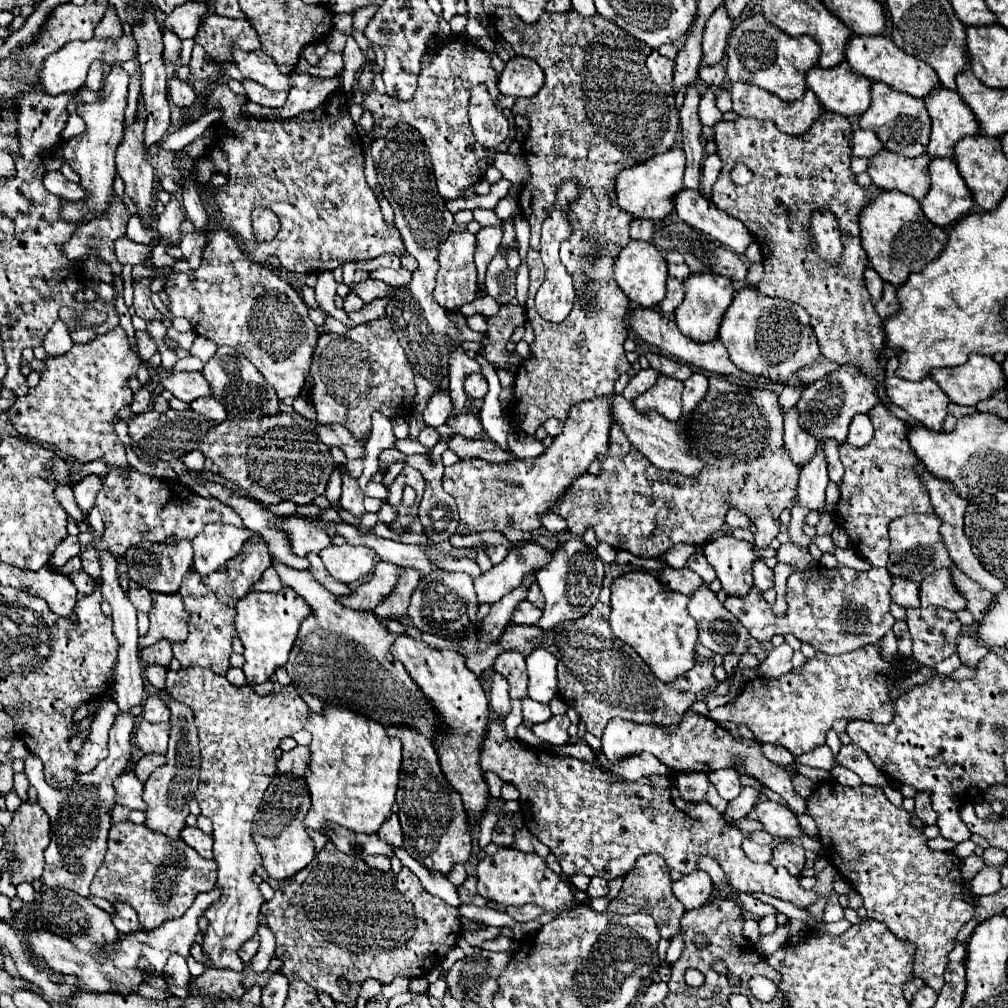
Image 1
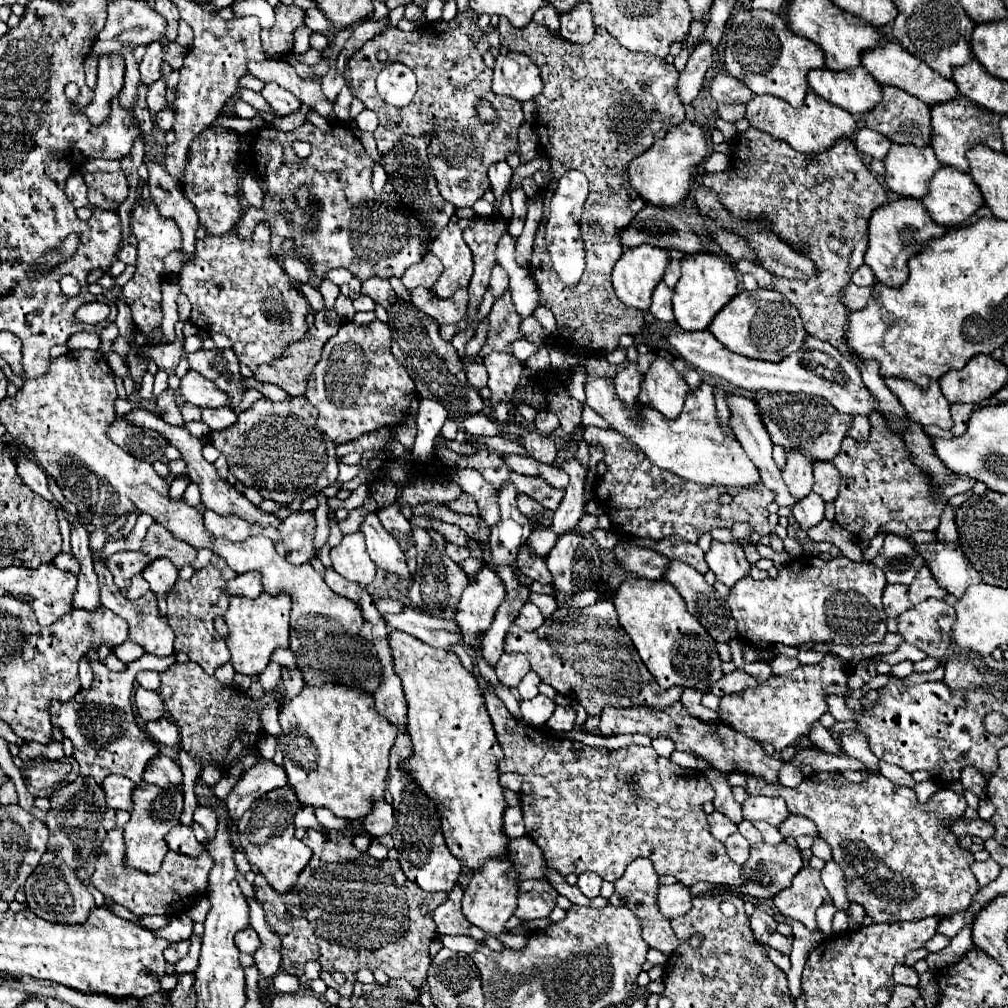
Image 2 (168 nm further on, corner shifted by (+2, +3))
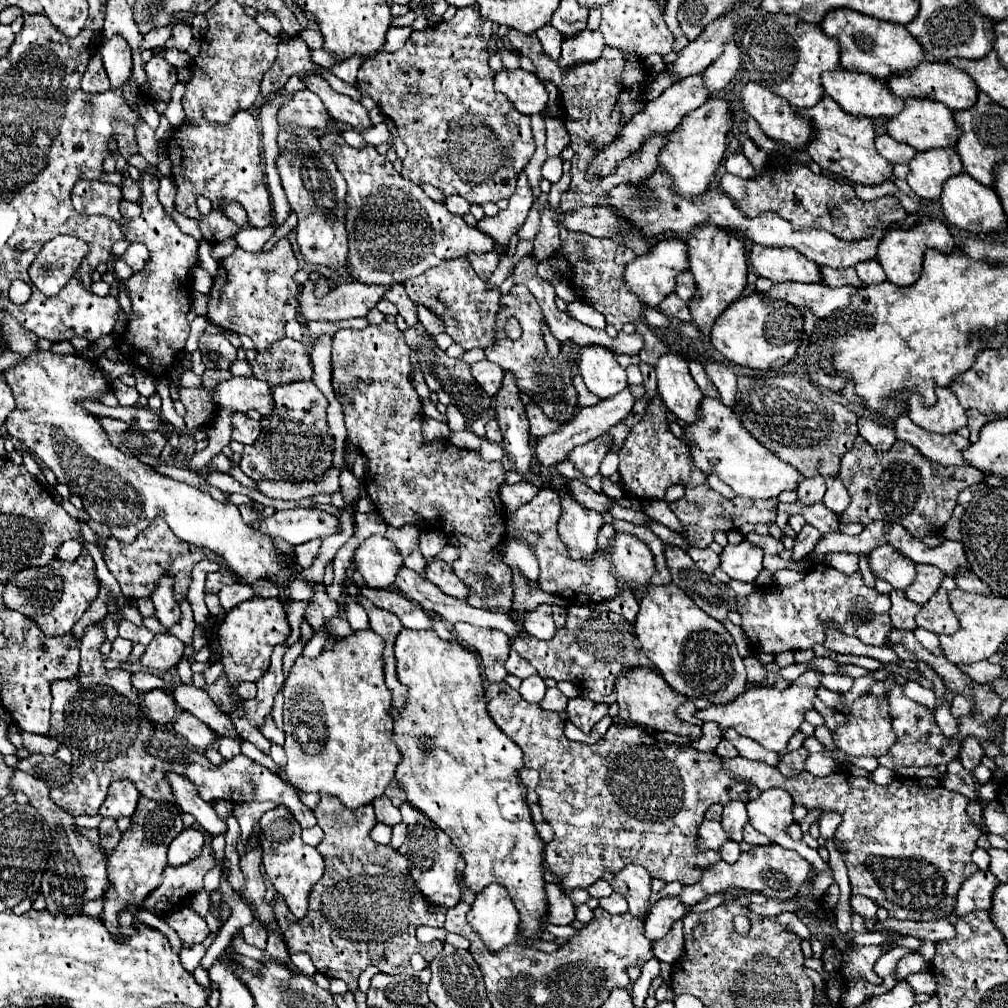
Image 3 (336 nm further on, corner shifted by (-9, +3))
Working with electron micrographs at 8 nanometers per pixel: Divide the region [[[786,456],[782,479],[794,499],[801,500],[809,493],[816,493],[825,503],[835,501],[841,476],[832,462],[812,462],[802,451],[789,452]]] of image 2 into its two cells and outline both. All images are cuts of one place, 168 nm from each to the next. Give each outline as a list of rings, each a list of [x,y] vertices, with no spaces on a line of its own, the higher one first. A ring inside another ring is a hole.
[[[802,451],[786,453],[786,467],[782,471],[782,479],[785,480],[790,495],[794,499],[801,500],[812,493],[814,484],[813,462]]]
[[[813,462],[814,484],[812,493],[816,493],[825,503],[833,503],[840,487],[841,476],[832,462]]]

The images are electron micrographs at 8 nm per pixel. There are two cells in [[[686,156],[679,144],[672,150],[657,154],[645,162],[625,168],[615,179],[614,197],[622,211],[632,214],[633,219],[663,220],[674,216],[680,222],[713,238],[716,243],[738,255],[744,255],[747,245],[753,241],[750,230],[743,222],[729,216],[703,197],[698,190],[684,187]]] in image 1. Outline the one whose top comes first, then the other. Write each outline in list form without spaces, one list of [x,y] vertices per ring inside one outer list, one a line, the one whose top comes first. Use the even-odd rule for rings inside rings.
[[[679,144],[672,150],[657,154],[645,162],[625,168],[615,179],[614,197],[622,211],[632,214],[633,219],[663,220],[671,218],[672,196],[684,188],[686,156]]]
[[[684,187],[675,193],[675,195],[672,196],[672,213],[680,222],[694,228],[699,231],[699,233],[709,235],[716,243],[720,243],[720,245],[731,250],[731,252],[735,252],[735,254],[743,256],[747,245],[750,245],[750,242],[753,241],[753,234],[743,225],[743,222],[729,216],[729,214],[723,212],[723,210],[719,210],[710,200],[704,198],[698,190]]]

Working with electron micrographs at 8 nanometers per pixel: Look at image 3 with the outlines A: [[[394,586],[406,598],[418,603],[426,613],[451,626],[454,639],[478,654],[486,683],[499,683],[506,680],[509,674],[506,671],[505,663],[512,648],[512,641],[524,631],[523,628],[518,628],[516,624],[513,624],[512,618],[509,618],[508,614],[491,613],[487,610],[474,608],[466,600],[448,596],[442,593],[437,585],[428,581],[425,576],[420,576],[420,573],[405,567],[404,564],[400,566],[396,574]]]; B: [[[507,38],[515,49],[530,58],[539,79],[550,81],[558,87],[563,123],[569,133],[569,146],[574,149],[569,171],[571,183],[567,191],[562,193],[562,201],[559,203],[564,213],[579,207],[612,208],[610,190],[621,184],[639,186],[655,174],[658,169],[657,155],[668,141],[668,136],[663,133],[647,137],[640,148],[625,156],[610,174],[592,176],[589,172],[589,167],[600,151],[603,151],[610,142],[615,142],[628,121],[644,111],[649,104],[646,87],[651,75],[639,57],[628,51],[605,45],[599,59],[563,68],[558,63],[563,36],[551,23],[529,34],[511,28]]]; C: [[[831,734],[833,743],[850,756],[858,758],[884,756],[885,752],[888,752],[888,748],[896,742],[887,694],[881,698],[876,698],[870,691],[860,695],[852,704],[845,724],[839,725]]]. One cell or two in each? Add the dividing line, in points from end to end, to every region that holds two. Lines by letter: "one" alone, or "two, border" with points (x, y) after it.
A: two, border (451, 626), (457, 621), (464, 621), (478, 626), (495, 628), (504, 632), (511, 641)
B: two, border (535, 31), (542, 49), (550, 57), (557, 60)
C: one

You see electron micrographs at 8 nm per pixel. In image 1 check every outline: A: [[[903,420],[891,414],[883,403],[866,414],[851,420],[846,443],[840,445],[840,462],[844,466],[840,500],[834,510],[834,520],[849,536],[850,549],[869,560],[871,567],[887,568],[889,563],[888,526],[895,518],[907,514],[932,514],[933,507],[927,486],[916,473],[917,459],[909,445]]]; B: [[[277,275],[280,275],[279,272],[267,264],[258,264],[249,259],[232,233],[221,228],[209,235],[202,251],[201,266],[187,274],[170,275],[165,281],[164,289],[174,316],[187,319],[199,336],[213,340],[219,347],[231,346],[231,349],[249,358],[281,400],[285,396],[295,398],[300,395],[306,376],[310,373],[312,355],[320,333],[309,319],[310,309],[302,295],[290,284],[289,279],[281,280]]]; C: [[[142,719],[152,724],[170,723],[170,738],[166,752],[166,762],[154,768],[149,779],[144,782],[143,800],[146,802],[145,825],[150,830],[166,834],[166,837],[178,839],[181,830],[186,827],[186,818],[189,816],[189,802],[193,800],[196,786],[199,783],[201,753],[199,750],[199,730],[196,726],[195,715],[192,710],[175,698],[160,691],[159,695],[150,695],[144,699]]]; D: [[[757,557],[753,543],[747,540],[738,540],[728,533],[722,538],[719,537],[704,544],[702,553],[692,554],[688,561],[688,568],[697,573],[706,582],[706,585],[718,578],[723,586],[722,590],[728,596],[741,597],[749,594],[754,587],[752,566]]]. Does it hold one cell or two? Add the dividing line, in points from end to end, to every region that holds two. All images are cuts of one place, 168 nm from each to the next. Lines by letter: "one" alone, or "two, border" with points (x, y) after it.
A: two, border (866, 416), (873, 426), (871, 439), (860, 447), (845, 443)
B: one
C: two, border (159, 694), (169, 712), (169, 721)
D: two, border (701, 553), (714, 569), (717, 577)

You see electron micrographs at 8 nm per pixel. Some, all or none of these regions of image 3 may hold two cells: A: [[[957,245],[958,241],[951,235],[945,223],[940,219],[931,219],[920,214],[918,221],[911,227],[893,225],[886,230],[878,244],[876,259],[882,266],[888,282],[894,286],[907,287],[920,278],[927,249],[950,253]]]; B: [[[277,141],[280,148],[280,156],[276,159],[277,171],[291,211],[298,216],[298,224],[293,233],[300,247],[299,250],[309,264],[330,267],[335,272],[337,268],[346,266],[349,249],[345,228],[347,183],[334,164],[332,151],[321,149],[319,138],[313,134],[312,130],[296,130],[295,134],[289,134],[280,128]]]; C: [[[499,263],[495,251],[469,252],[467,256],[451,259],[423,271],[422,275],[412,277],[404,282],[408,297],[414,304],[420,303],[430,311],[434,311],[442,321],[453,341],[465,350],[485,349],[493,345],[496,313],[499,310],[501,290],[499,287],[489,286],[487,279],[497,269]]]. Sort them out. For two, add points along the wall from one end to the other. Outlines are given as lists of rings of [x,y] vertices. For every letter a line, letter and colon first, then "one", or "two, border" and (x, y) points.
A: one
B: one
C: two, border (466, 257), (471, 268), (486, 281)

